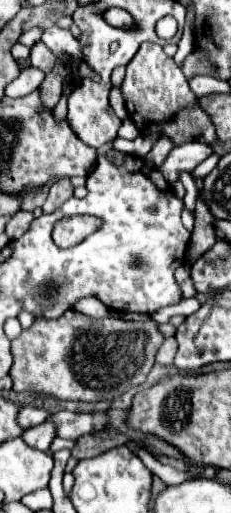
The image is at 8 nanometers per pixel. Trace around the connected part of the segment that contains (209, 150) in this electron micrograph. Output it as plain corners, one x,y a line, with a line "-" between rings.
187,142
187,144
175,146
169,152
167,160
161,164
159,170
161,170
161,174
169,182
175,182
179,178
181,170
193,172
211,154
213,154
213,146
211,144
205,144
205,142

